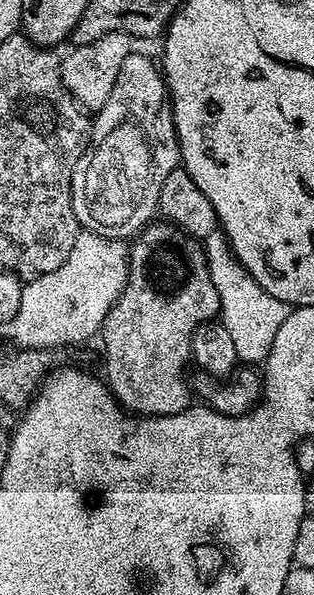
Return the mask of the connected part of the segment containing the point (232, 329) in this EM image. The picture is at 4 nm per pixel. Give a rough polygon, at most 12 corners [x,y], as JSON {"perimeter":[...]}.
{"perimeter":[[223,231],[203,239],[219,320],[240,362],[271,352],[292,306],[236,259]]}

